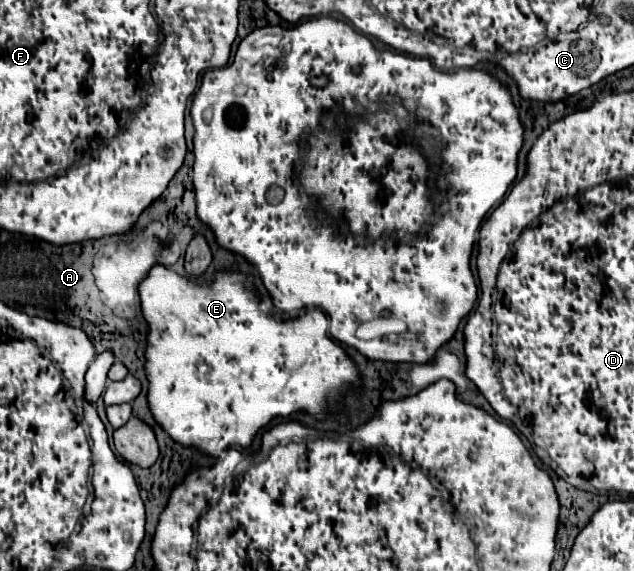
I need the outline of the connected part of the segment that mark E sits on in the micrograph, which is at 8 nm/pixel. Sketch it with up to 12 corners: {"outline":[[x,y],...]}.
{"outline":[[154,265],[148,403],[220,457],[358,383],[322,311]]}

